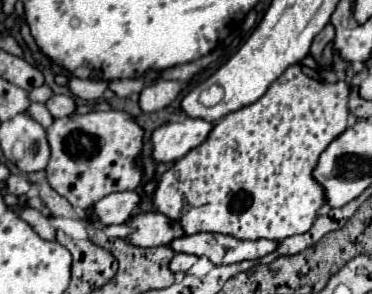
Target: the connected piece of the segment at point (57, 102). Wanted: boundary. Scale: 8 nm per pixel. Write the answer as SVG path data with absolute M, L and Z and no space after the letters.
M54 94L48 102L46 108L50 110L50 114L54 118L62 118L62 116L70 116L74 112L74 100L70 96L62 96L62 94Z

